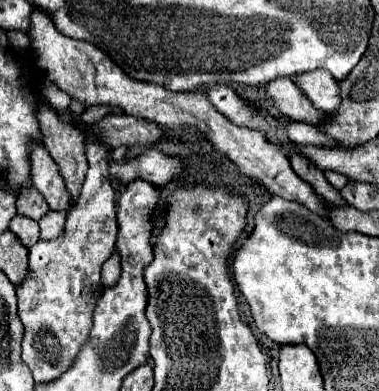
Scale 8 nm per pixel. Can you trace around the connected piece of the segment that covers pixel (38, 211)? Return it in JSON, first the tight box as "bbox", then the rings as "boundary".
{"bbox":[17,189,49,221],"boundary":[[[23,189],[17,197],[17,213],[25,215],[33,221],[41,221],[49,211],[47,201],[37,189]]]}

